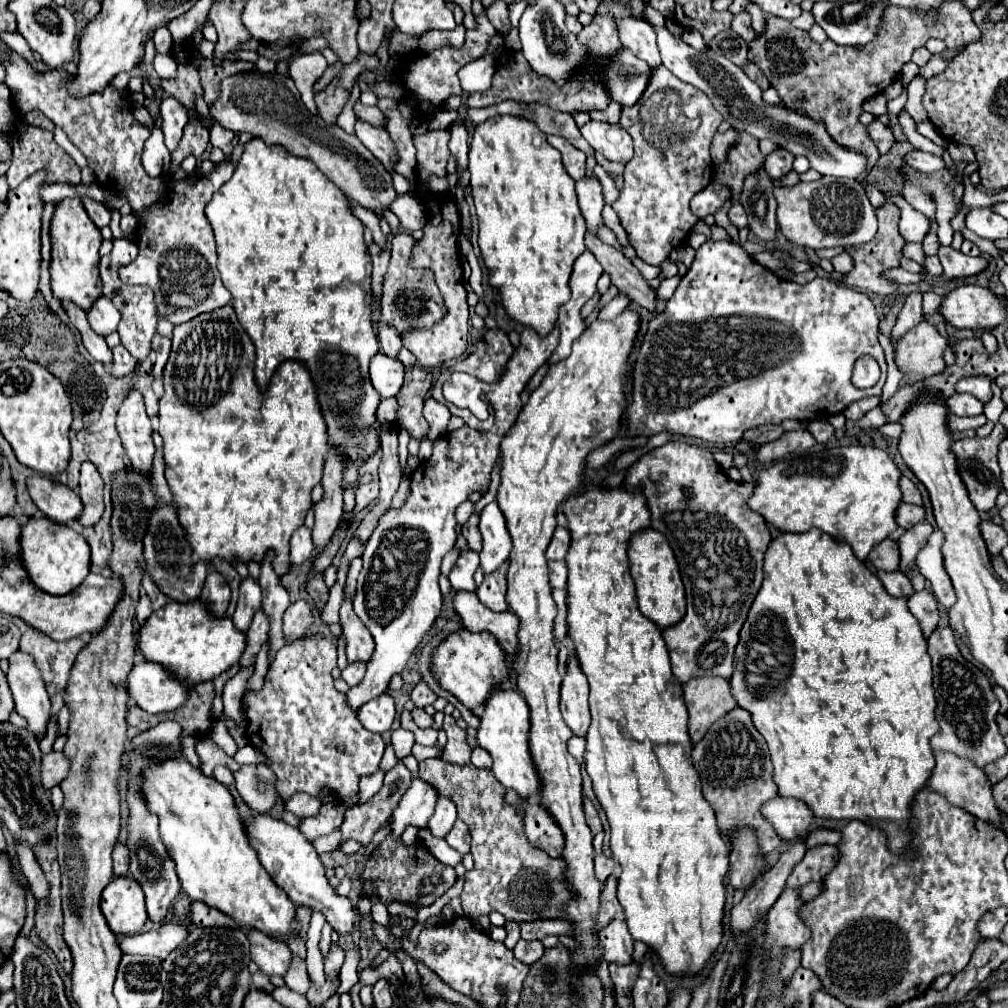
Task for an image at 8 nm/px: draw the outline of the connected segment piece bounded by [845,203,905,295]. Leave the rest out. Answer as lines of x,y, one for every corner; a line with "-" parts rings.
885,203
883,207
879,207
877,209
877,219
879,219
879,231
877,231
873,241
869,241
867,245
857,245
857,247
847,247
845,249
855,259
855,267
847,273
845,283
849,287
859,287
861,291
873,291
873,293
879,293
879,295
891,295
895,291
895,283
883,279
881,273
885,269
891,269
891,267
899,265
901,249
903,249
903,243
905,243
905,239
897,231
897,223
899,223
897,205

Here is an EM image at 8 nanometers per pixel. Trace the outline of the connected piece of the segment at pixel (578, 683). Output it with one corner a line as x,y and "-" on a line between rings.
573,653
573,657
567,661
567,673
561,685
561,713
575,735
587,735
589,729
591,715
587,695
589,695
587,677
583,669
579,669
579,661

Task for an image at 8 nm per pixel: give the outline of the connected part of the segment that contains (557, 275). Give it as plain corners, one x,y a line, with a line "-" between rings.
497,115
497,117
491,117
485,123
475,127
475,133
473,133
473,139
471,139
471,145
469,145
469,171
471,171
471,185
473,185
473,201
475,201
475,209
477,209
477,217
479,217
479,249
481,249
483,261
489,269
489,283
493,287
501,289
503,305
505,305
507,313
513,319
521,321
523,325
533,327
539,335
547,335
553,329
555,321
557,321
559,305
563,305
571,297
569,275
571,275
573,263
587,249
585,243
583,243
583,237
585,237
587,229
585,229
585,221
583,221
583,215
581,215
579,205
577,205
575,179
563,169
559,151
547,143
547,135
539,133
539,127
531,125
531,121
527,121
525,117
515,117
515,115

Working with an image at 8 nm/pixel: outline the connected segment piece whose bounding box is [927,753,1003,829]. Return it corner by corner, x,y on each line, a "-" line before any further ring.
937,753
935,755
935,767
931,771
931,777
927,781
927,787
939,795
943,795
951,805
967,809
969,813
973,813
975,817
981,817
981,821
1003,829
1001,823
1001,813
995,807
995,799
993,799
993,791
991,791
991,783
987,781
987,775
983,773
983,769
979,769
975,763
971,763
969,759
961,759
953,753

